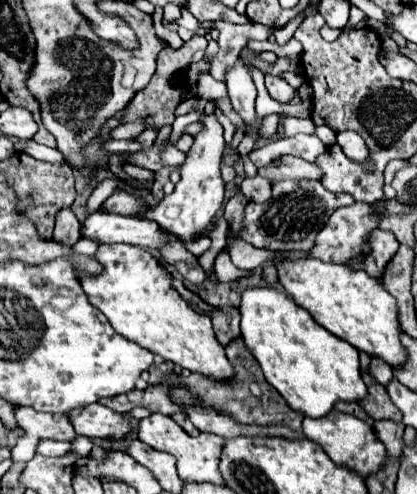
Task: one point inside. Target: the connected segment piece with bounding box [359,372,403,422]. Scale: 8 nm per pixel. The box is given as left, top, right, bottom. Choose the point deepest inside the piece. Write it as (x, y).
(378, 405)

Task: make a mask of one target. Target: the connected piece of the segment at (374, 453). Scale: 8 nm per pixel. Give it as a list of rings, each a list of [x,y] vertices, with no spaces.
[[[333,412],[331,416],[323,416],[323,420],[305,418],[303,420],[303,434],[307,438],[315,440],[335,464],[357,472],[361,478],[367,478],[367,476],[379,472],[385,466],[387,452],[385,452],[383,442],[375,436],[371,426],[367,426],[363,420],[359,420],[351,414]]]

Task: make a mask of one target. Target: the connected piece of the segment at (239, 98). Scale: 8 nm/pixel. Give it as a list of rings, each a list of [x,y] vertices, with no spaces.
[[[235,64],[227,76],[225,84],[229,90],[229,100],[233,104],[233,110],[241,116],[241,120],[247,126],[253,126],[257,122],[257,112],[255,112],[255,98],[257,98],[257,88],[243,64]]]

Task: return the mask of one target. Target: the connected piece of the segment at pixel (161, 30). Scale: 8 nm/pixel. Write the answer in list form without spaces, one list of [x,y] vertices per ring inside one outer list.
[[[156,7],[152,17],[157,36],[165,40],[172,48],[180,48],[183,45],[183,40],[179,34],[176,31],[165,29],[160,21],[163,19],[163,9]]]

